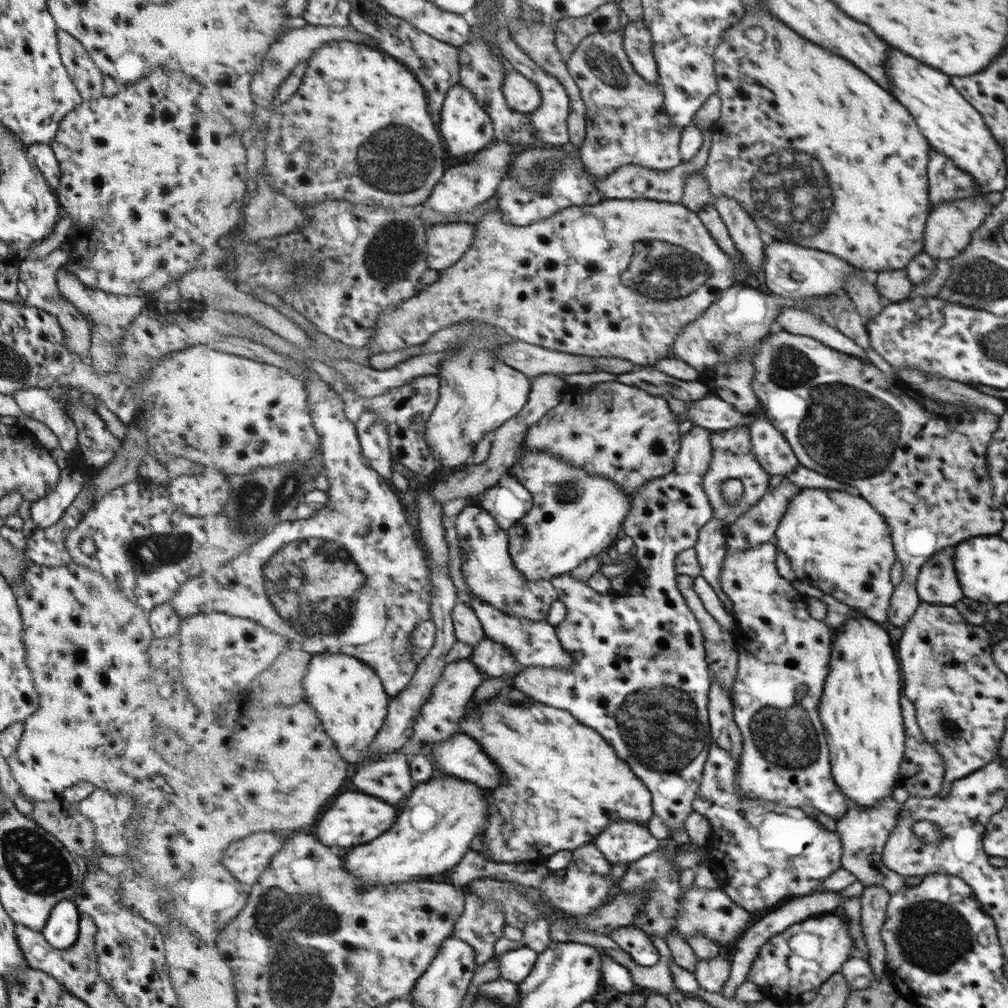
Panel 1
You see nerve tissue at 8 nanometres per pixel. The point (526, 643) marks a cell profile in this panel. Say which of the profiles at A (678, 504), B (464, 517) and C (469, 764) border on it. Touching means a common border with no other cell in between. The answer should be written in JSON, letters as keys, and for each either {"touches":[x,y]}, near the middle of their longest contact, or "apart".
{"A":{"touches":[564,649]},"B":{"touches":[504,610]},"C":"apart"}

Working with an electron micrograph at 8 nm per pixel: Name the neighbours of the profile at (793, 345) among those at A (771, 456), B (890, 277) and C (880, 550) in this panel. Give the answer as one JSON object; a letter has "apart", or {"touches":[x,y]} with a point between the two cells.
{"A":{"touches":[784,436]},"B":"apart","C":{"touches":[884,521]}}

